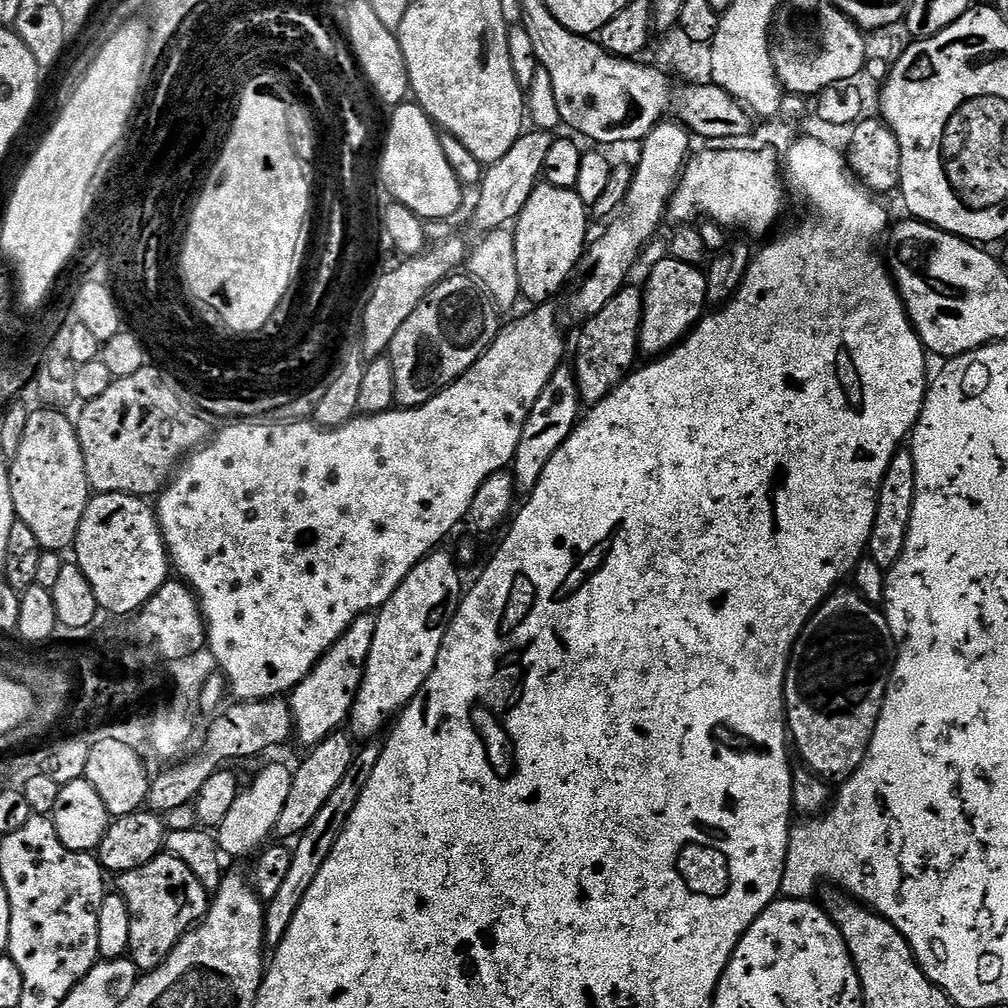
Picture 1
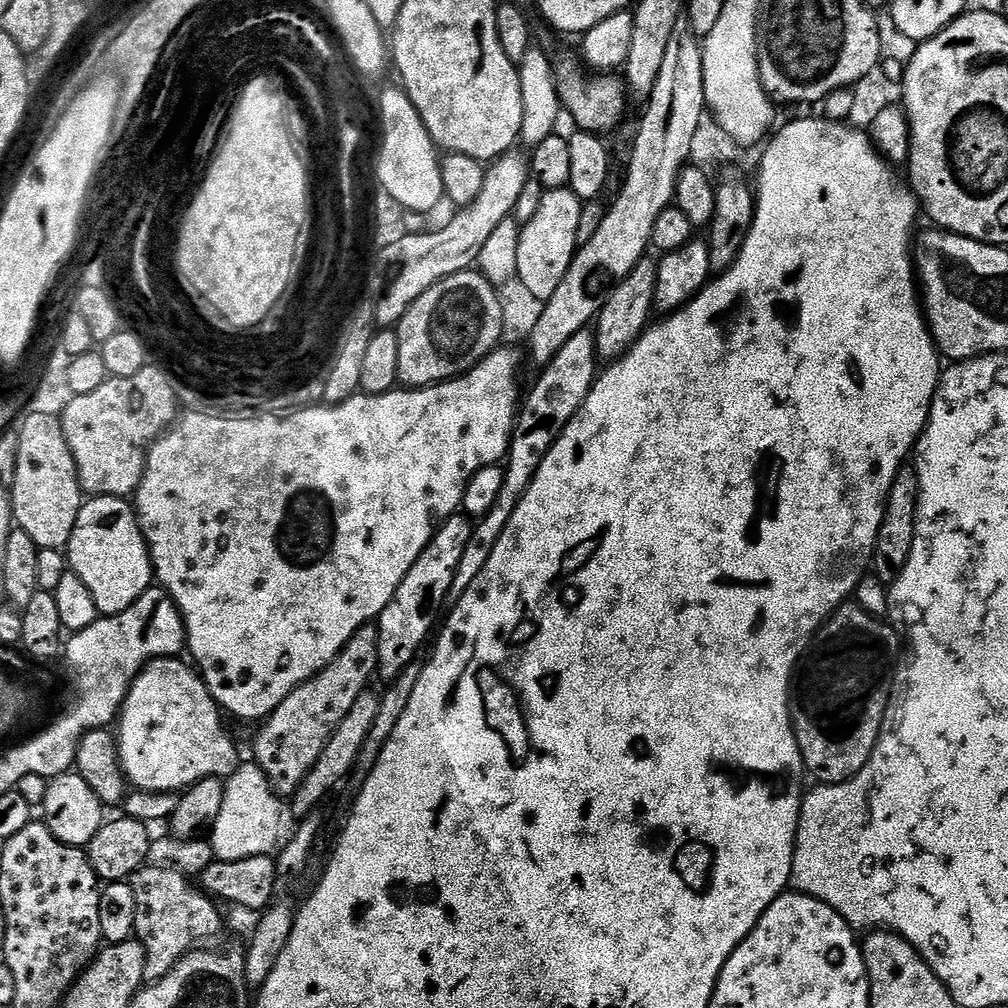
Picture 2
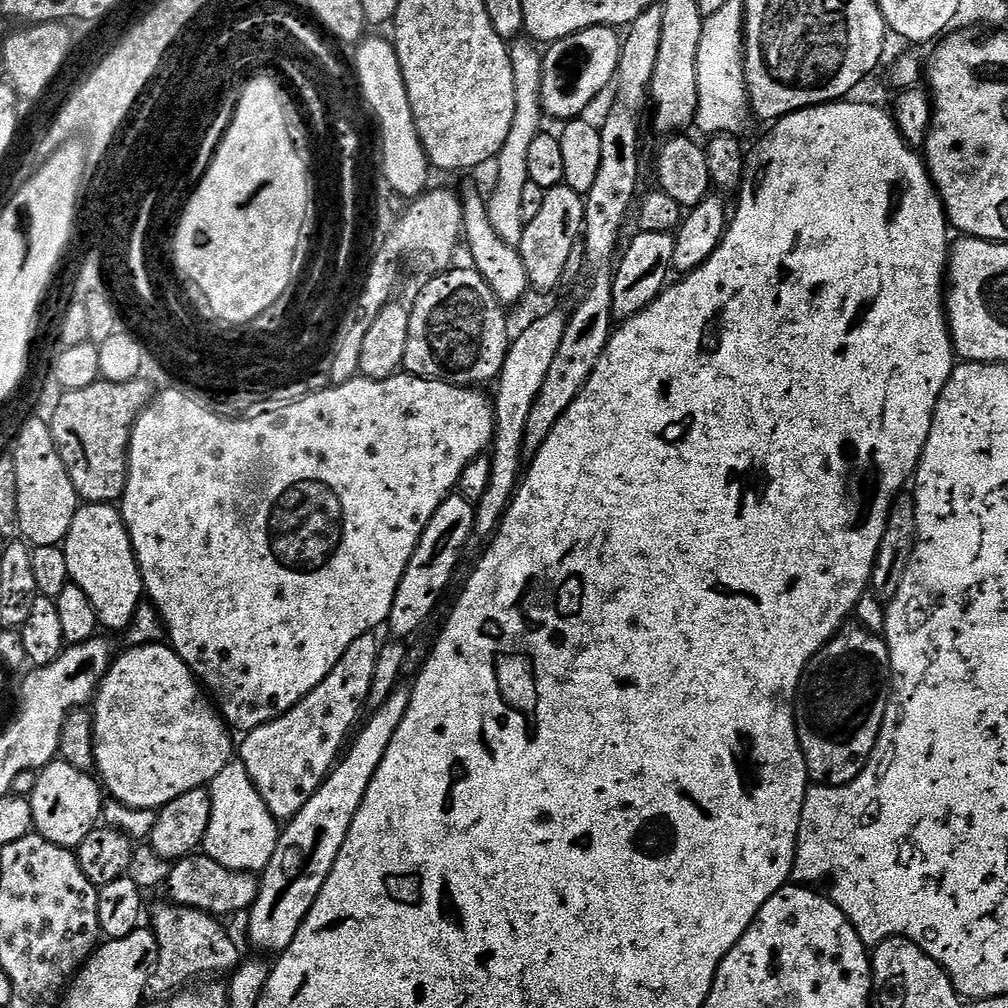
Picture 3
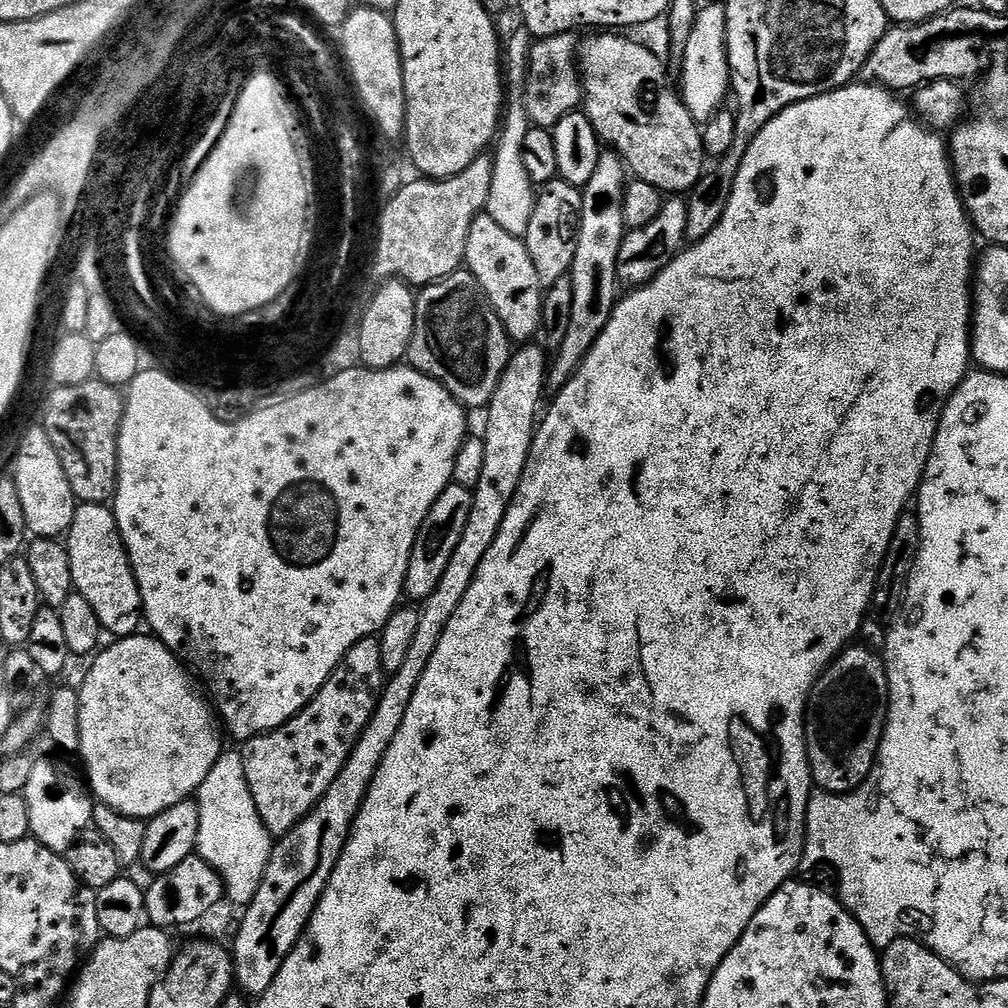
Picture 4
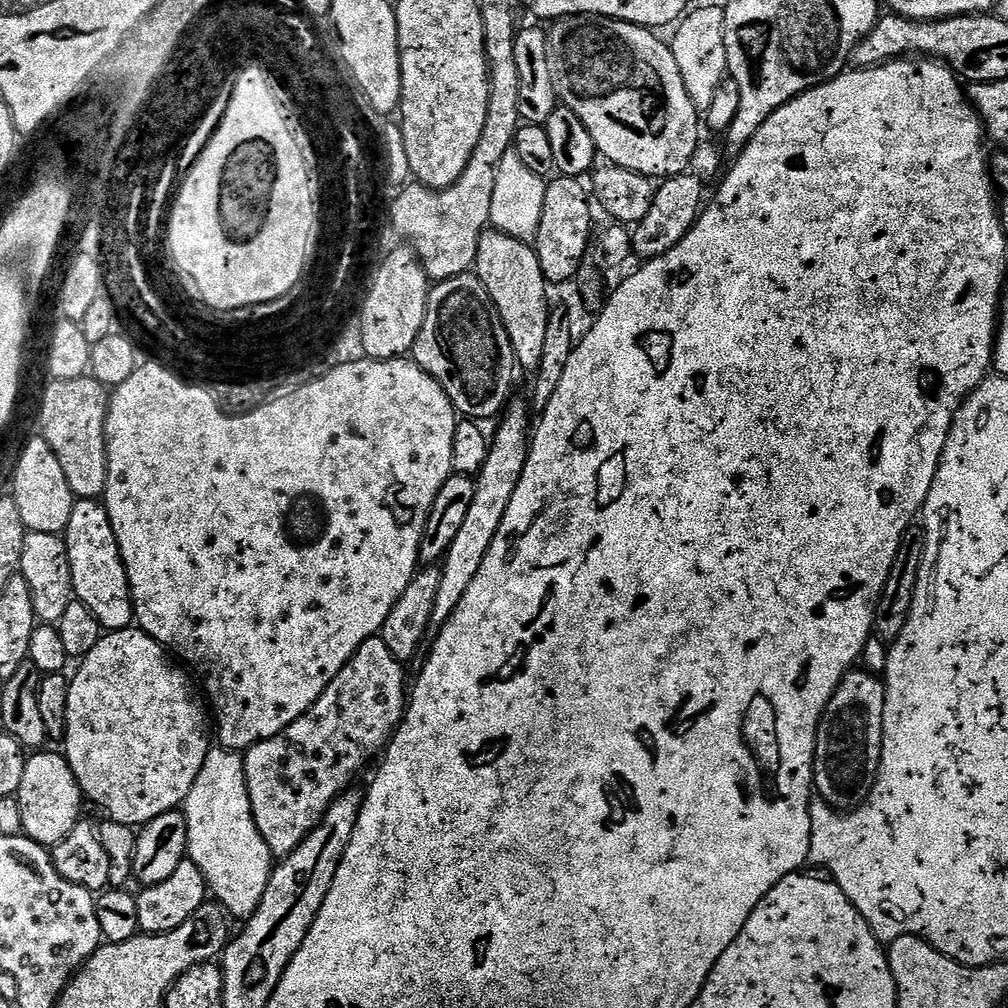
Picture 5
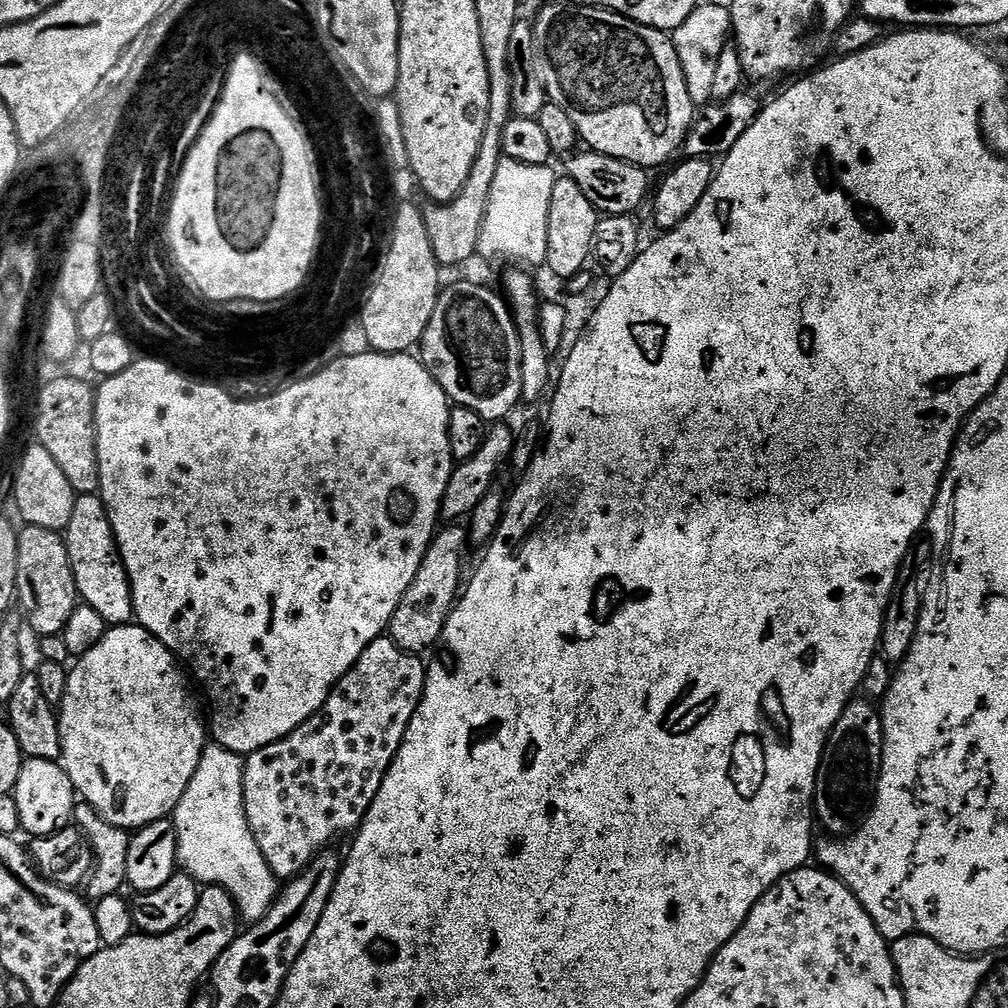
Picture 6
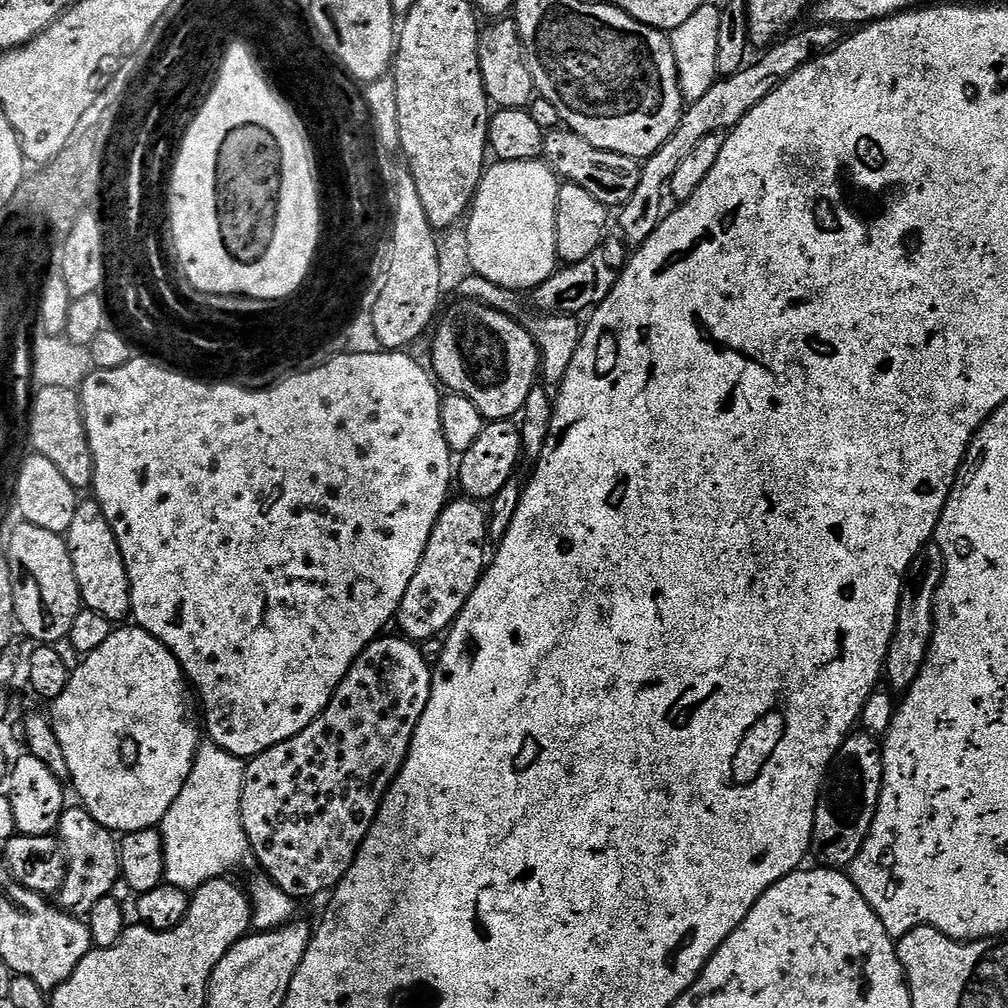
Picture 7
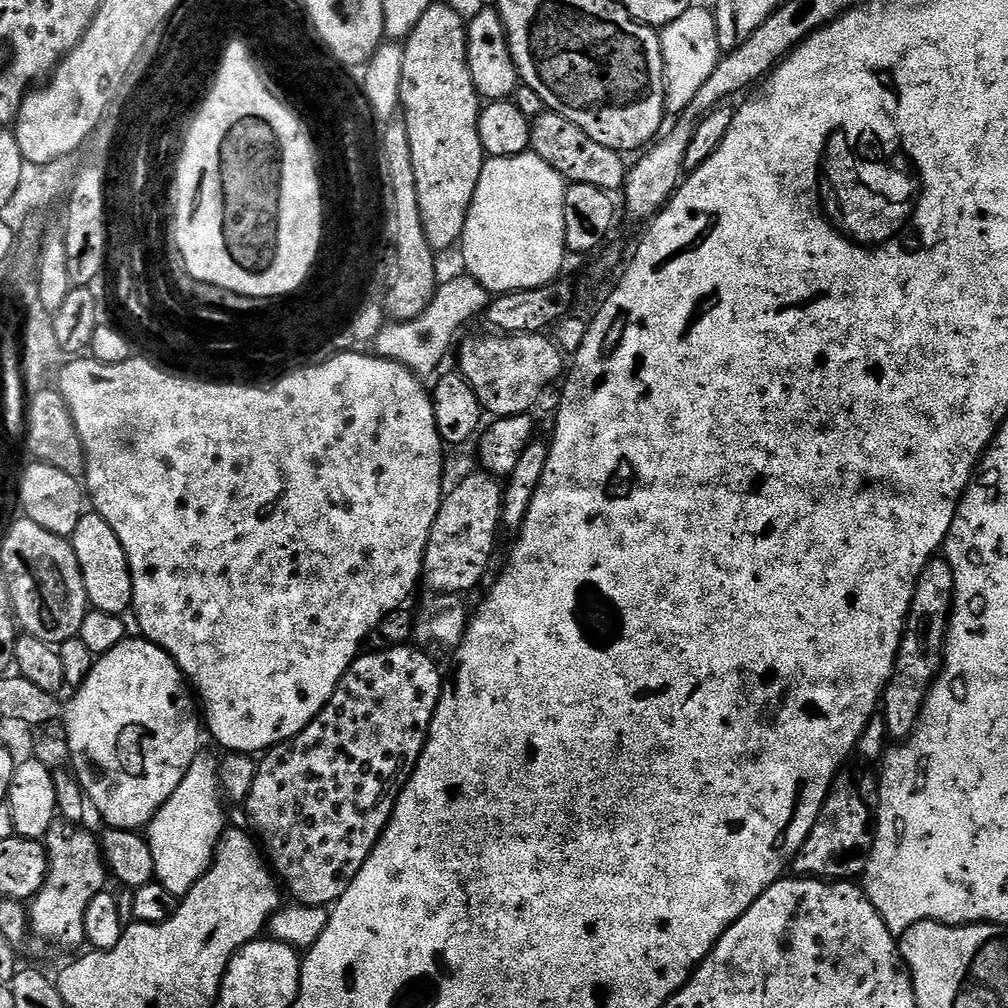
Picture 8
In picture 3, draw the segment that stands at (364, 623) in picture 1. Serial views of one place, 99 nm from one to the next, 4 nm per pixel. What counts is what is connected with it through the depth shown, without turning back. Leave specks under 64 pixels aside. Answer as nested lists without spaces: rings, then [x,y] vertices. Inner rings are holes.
[[[369,634],[350,642],[350,650],[338,658],[338,666],[310,694],[303,696],[286,714],[247,733],[241,744],[239,741],[238,759],[246,766],[262,802],[266,802],[266,810],[270,810],[276,821],[287,822],[298,815],[335,768],[346,741],[361,719],[360,711],[365,711],[368,702],[374,666],[378,666],[382,647],[376,638]]]

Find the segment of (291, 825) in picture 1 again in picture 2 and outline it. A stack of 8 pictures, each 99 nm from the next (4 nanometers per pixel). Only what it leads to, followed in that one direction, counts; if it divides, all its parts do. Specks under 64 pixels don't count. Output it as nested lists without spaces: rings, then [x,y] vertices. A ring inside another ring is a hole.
[[[366,690],[358,698],[358,702],[350,706],[350,714],[342,718],[338,730],[334,730],[334,734],[326,742],[326,750],[318,754],[318,762],[314,762],[310,774],[306,774],[306,778],[300,783],[300,789],[295,796],[291,797],[290,804],[292,804],[294,815],[300,816],[299,818],[307,817],[311,813],[308,811],[318,807],[335,790],[336,784],[342,783],[348,775],[350,777],[353,775],[359,751],[362,750],[363,743],[366,742],[367,735],[370,734],[371,726],[374,725],[374,720],[378,715],[380,699],[377,693]]]

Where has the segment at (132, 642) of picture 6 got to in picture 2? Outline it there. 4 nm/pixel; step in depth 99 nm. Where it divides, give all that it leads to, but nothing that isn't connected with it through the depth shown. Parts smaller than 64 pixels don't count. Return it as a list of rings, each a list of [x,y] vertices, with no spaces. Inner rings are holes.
[[[165,658],[153,660],[146,665],[129,688],[124,707],[118,712],[120,766],[124,769],[127,783],[141,792],[180,794],[197,784],[199,780],[215,776],[227,778],[242,763],[242,757],[236,753],[235,742],[228,737],[228,732],[224,729],[225,717],[220,705],[216,703],[216,699],[212,697],[199,675],[182,661],[180,658]]]

